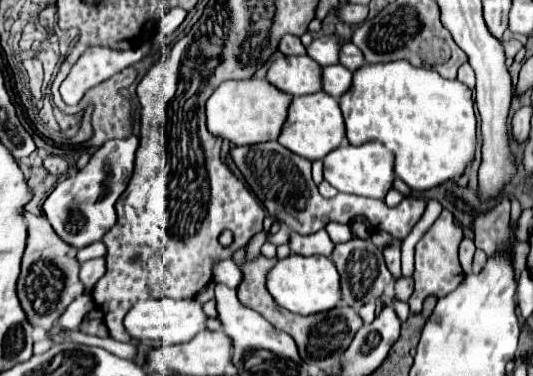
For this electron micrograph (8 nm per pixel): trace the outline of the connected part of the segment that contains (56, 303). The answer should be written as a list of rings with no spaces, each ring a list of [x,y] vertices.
[[[23,211],[27,225],[27,247],[21,261],[21,275],[17,279],[17,295],[21,307],[33,327],[49,331],[67,305],[83,293],[83,283],[79,281],[79,263],[75,261],[77,249],[61,241],[45,217],[37,217]]]

